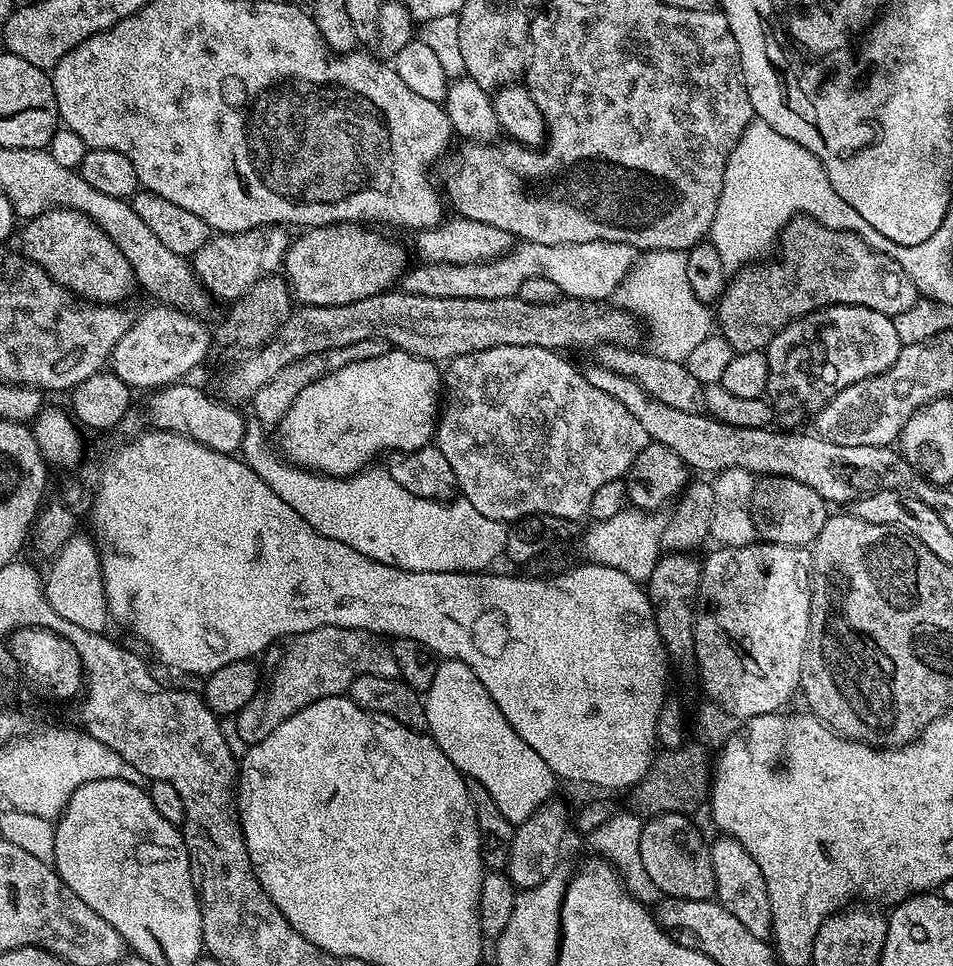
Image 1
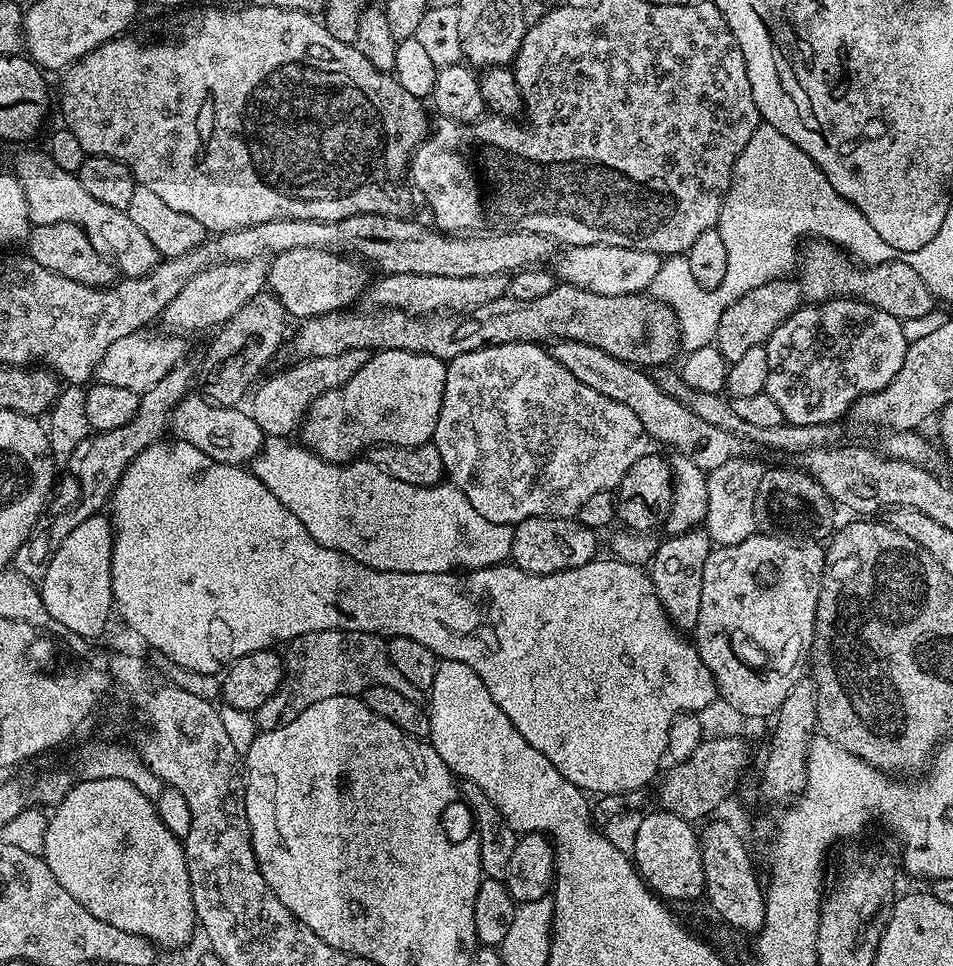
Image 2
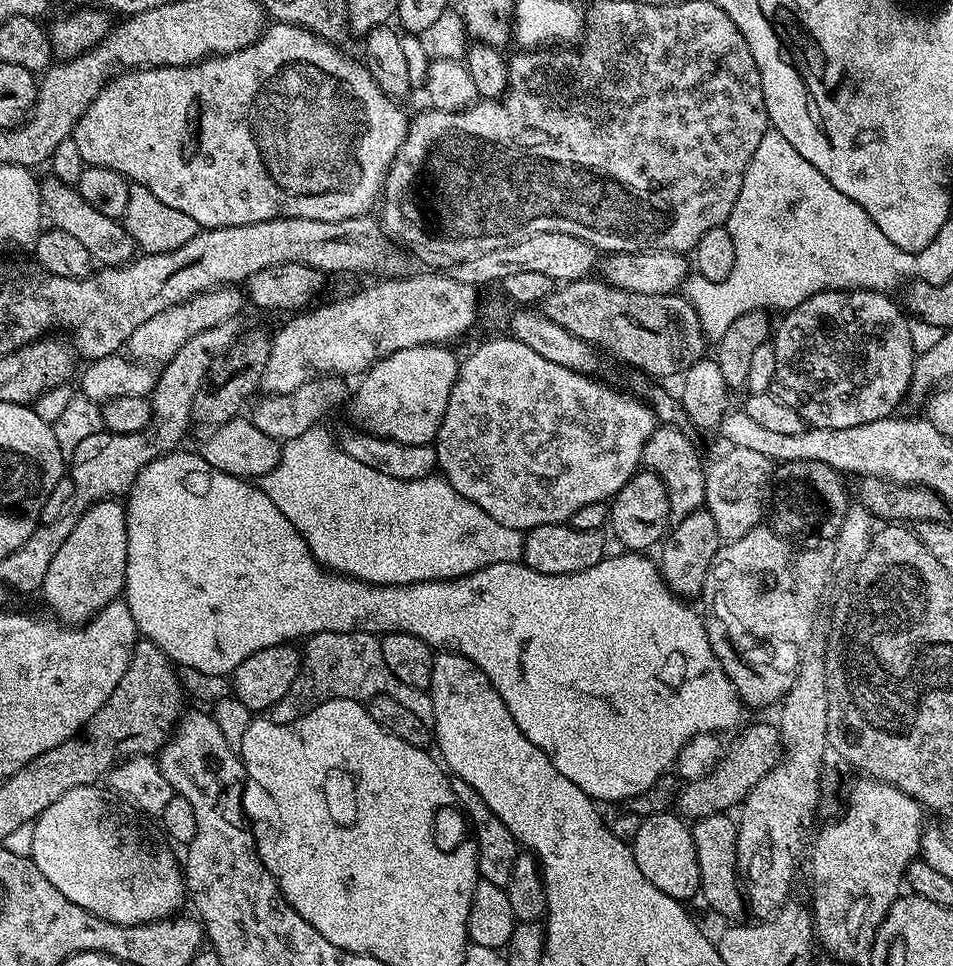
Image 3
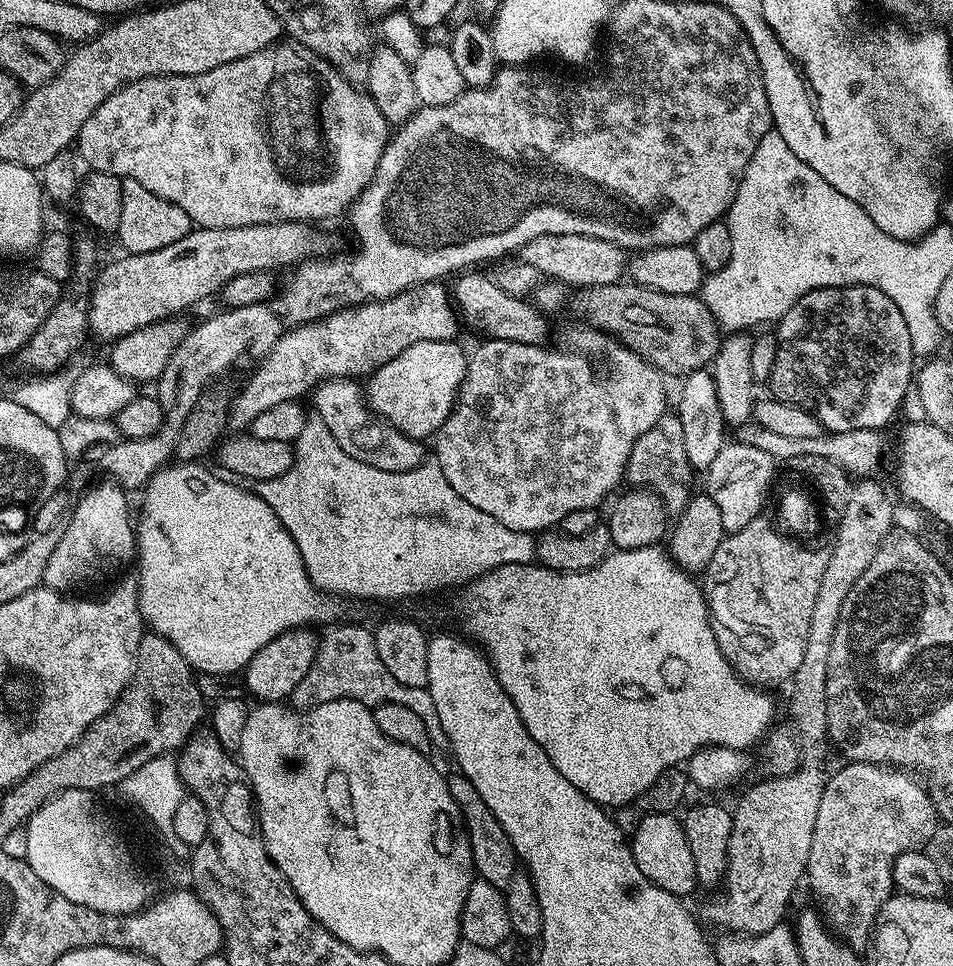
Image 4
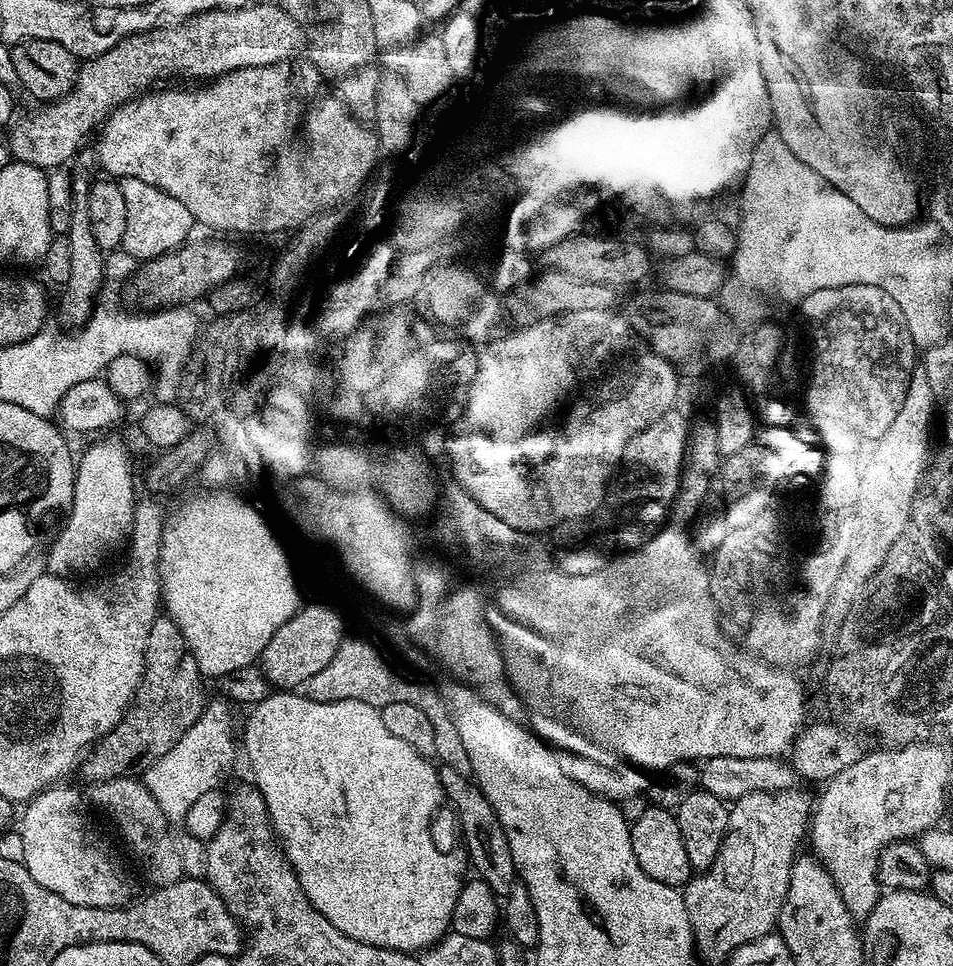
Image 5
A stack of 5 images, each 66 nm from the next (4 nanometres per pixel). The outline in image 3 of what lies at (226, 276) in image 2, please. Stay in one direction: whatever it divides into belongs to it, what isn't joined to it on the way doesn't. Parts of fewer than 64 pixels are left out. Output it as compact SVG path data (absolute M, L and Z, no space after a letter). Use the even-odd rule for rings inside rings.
M217 286L210 288L206 292L200 292L192 296L189 300L184 300L180 304L170 306L162 310L162 314L154 314L154 318L149 318L147 322L142 322L134 334L130 334L126 345L126 352L131 359L149 366L163 366L167 364L182 346L194 334L202 334L202 330L210 330L227 320L236 320L239 317L240 307L246 304L246 296L240 292L236 286Z

